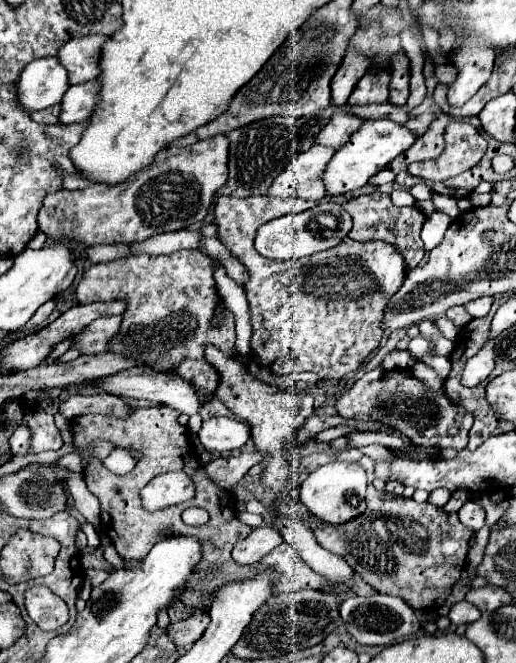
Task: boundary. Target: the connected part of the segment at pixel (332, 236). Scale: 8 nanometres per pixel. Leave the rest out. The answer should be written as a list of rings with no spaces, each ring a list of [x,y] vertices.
[[[321,202],[305,212],[279,216],[257,230],[255,248],[259,254],[271,260],[299,260],[303,256],[311,256],[321,250],[329,250],[337,246],[351,230],[349,212],[337,202]]]

